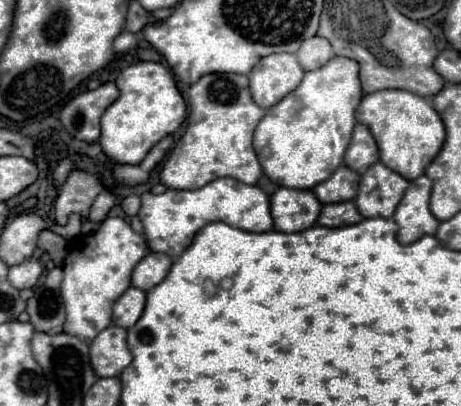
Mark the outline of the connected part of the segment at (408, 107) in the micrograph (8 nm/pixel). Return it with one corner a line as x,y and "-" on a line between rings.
383,89
369,93
361,99
357,107
357,121
367,125
377,141
381,163
407,177
407,181
415,181
427,169
427,165
437,157
439,149
445,141
445,125
431,107
431,101
401,89

